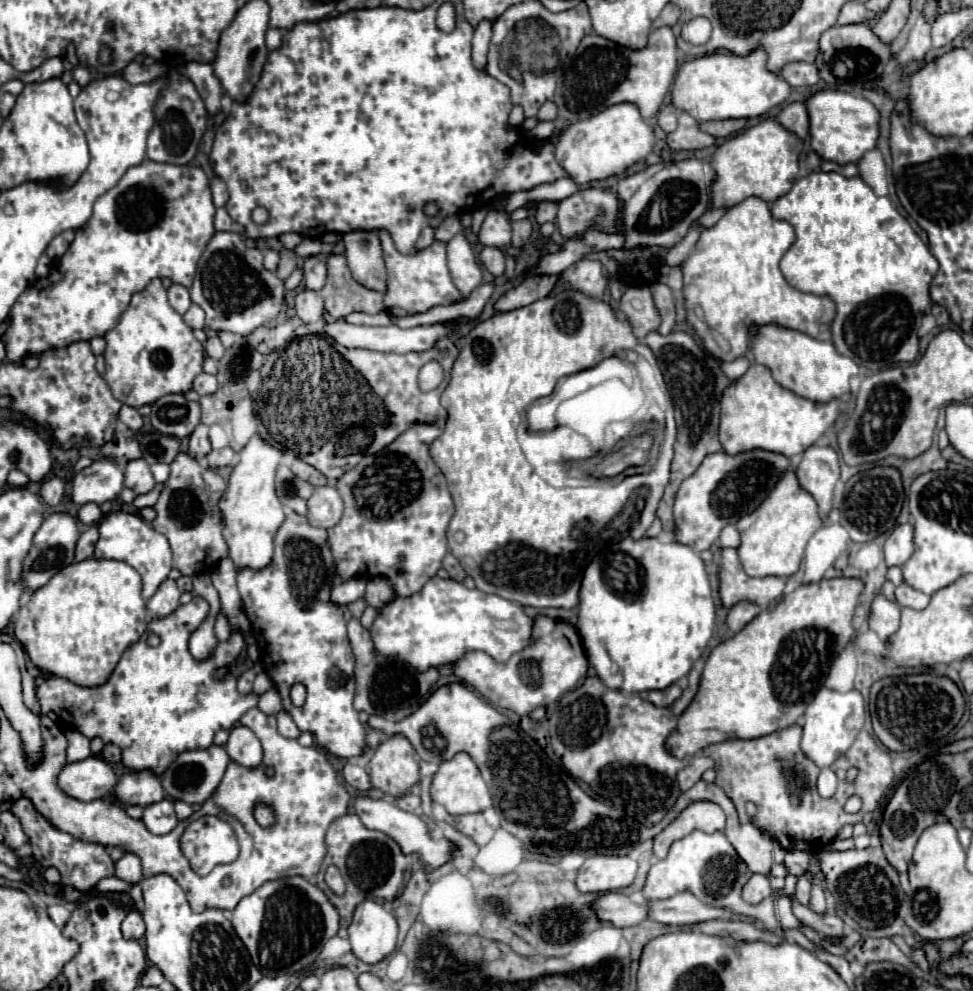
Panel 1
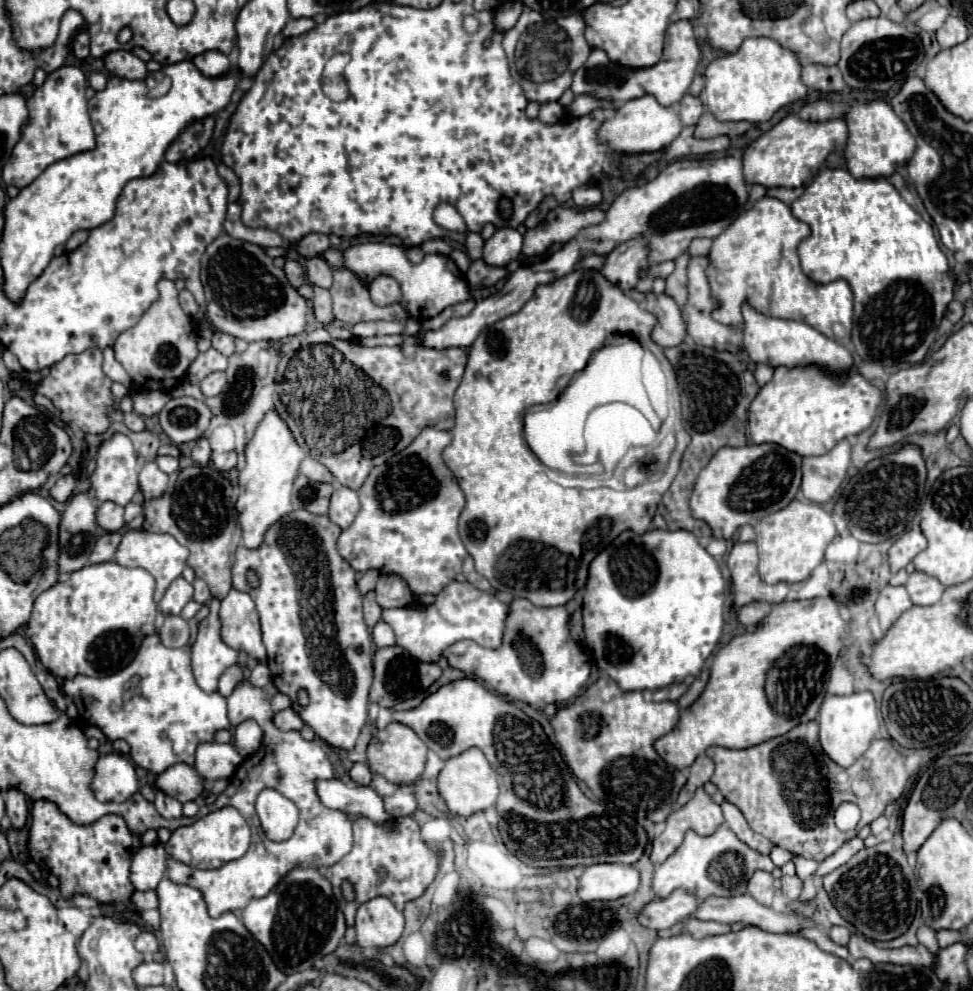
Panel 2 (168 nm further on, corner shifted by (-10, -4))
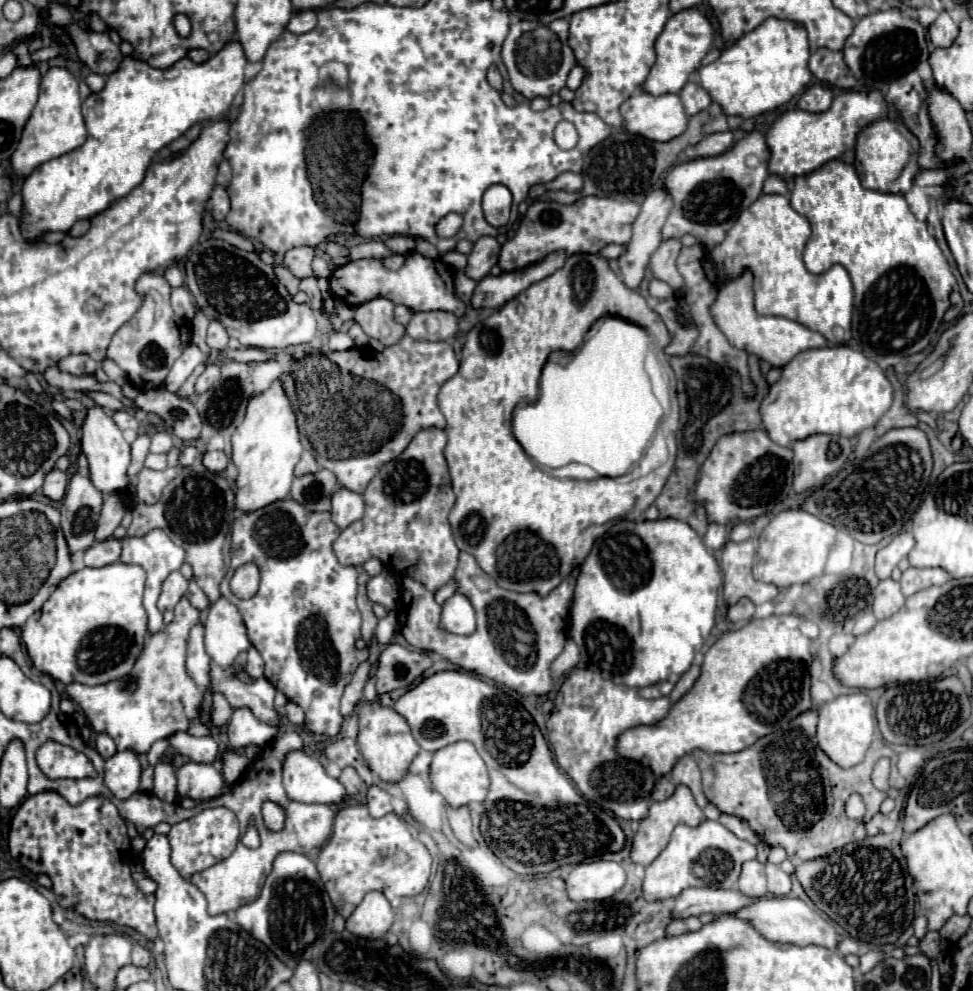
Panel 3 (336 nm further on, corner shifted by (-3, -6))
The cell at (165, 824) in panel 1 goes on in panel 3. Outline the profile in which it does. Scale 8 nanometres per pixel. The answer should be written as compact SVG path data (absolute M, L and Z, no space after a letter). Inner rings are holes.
M160 758L160 762L156 764L152 794L170 804L176 802L176 776L170 758Z

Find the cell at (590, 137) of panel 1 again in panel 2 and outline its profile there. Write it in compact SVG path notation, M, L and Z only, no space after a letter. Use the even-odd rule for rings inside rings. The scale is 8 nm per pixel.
M645 94L641 98L627 100L623 106L619 106L615 116L601 126L599 138L607 142L615 152L639 154L639 152L655 152L669 146L679 136L681 130L683 124L677 110L673 106L661 106L655 100L655 96Z

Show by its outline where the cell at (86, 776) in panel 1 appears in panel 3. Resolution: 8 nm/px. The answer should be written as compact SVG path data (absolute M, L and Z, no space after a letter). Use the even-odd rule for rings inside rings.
M130 750L116 752L104 762L104 784L118 800L130 798L140 786L140 762Z

